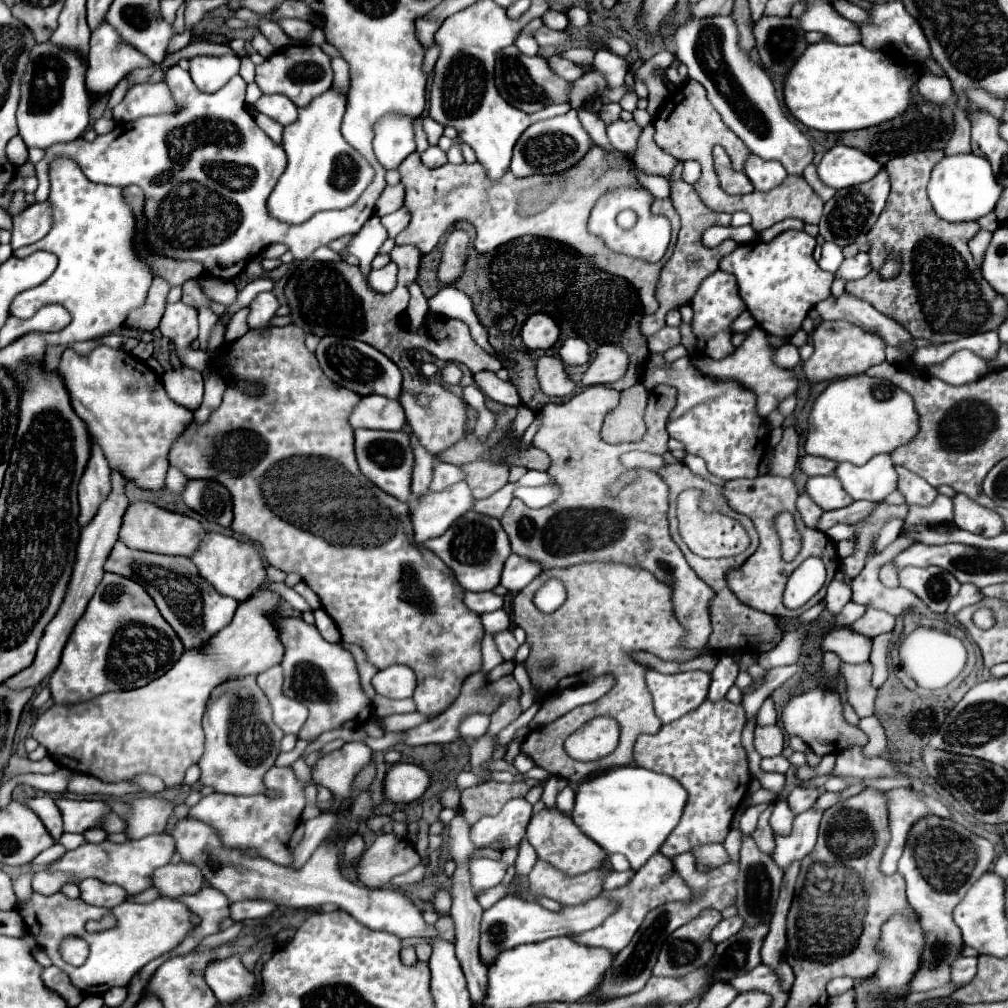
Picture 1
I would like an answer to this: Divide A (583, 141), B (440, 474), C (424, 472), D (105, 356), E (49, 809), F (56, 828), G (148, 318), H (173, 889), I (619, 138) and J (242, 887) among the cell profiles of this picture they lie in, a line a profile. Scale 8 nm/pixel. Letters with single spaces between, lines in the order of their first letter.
A
B
C
D
E F
G
H
I
J

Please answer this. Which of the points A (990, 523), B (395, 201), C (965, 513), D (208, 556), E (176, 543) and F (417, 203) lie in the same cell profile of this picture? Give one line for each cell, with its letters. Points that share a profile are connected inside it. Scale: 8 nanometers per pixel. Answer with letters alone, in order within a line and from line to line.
A C
B
D
E
F

